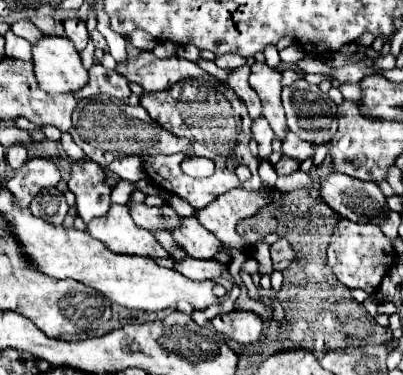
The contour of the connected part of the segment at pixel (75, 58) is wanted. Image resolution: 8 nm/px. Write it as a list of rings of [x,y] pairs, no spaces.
[[[42,37],[32,47],[32,61],[40,87],[52,95],[76,93],[88,83],[88,69],[66,37]]]

